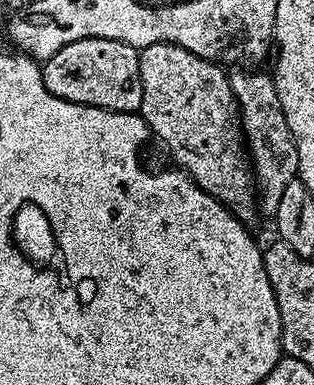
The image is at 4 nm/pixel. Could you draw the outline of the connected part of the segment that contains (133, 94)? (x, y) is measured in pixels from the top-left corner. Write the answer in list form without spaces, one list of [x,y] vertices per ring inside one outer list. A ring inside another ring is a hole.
[[[87,37],[78,39],[62,51],[58,51],[49,61],[43,62],[46,91],[79,105],[93,105],[99,109],[113,109],[115,113],[137,112],[142,103],[142,75],[140,74],[140,54],[134,45],[127,45],[114,39]]]

